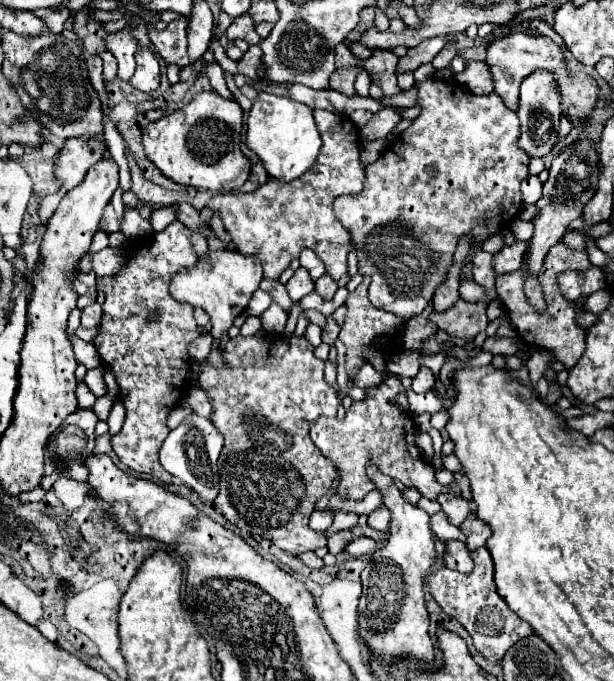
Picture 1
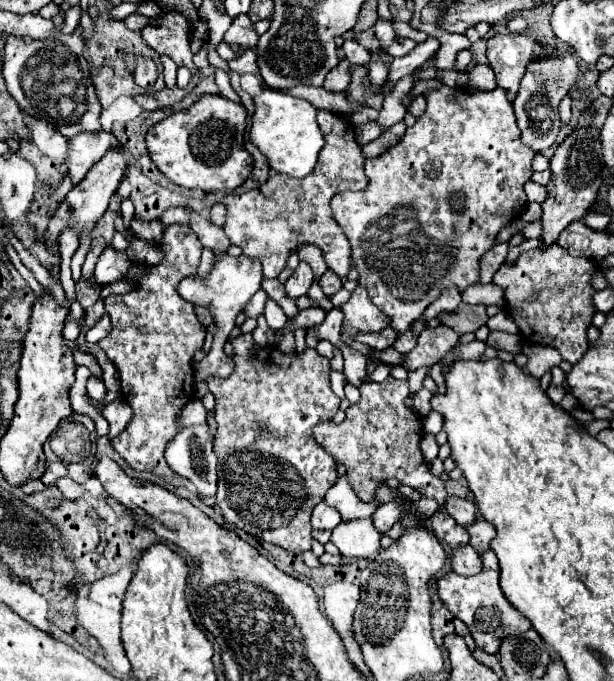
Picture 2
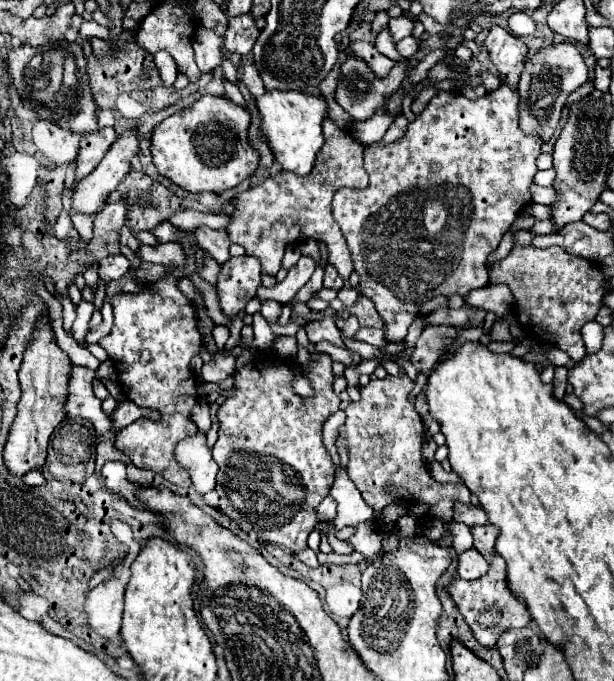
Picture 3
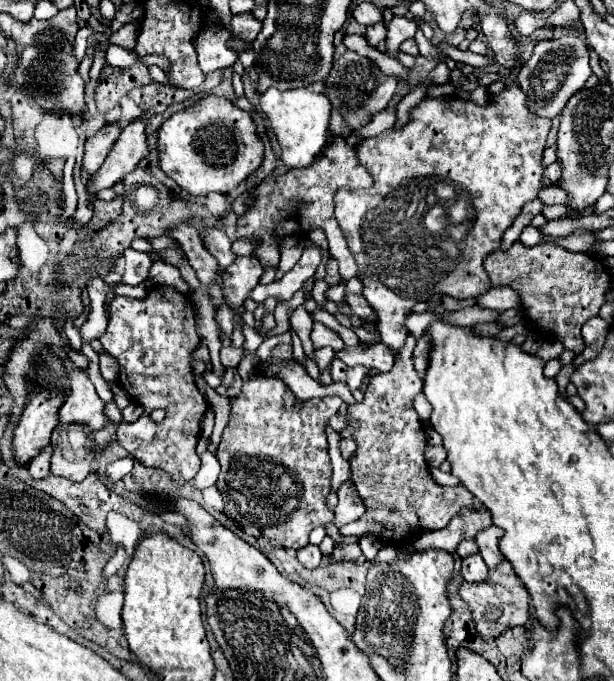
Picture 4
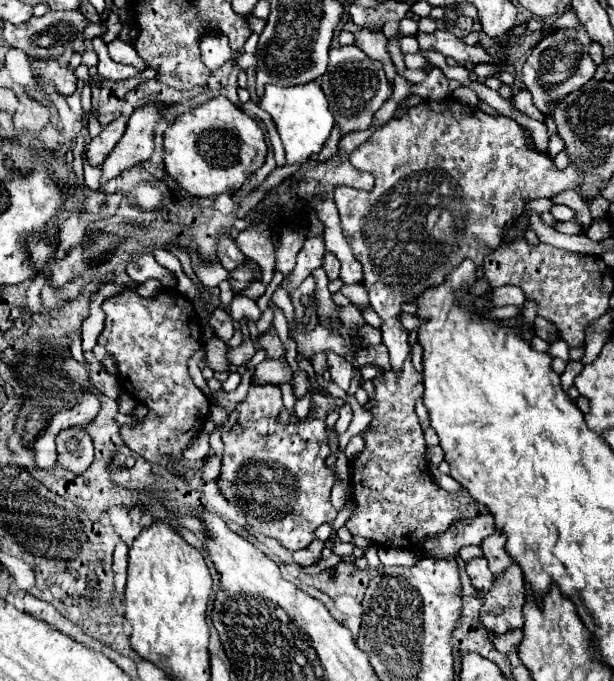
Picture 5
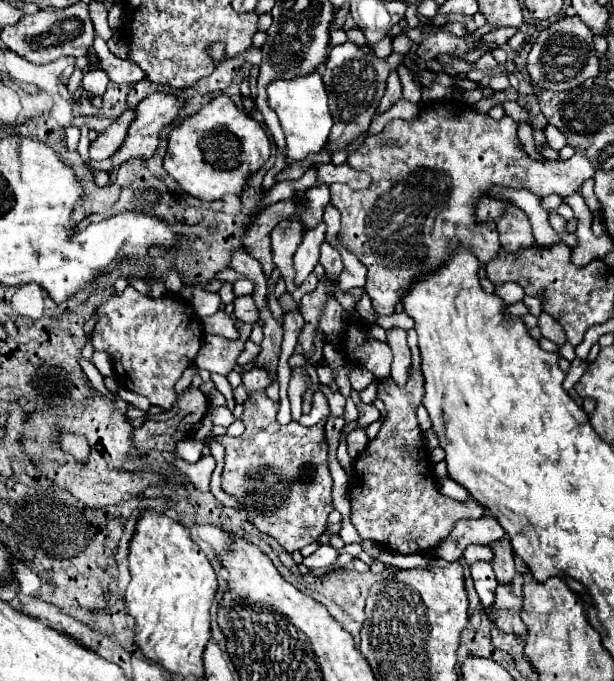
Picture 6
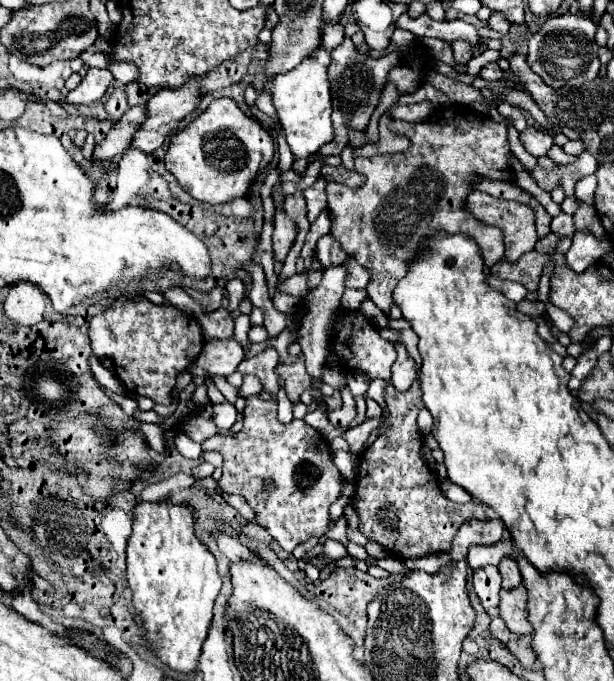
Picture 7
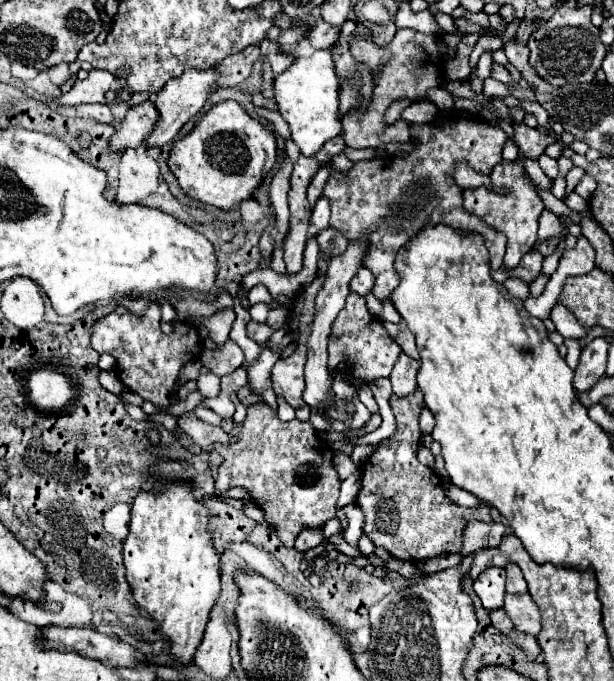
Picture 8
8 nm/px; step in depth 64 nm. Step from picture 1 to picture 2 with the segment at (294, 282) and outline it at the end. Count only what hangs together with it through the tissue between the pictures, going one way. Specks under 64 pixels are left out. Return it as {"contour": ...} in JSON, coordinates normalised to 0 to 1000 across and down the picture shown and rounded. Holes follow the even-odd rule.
{"contour":[[[489,385],[489,391],[476,399],[476,405],[469,408],[469,414],[463,417],[466,420],[466,432],[472,438],[489,438],[489,435],[498,435],[505,420],[511,414],[511,405],[508,405],[508,396],[498,385]]]}

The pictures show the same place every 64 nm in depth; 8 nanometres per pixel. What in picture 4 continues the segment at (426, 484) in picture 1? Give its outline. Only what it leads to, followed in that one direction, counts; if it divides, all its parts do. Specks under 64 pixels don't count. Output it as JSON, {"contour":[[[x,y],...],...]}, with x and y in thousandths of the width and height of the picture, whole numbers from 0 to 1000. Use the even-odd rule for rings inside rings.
{"contour":[[[664,490],[658,511],[645,523],[642,540],[632,549],[612,549],[603,552],[603,564],[593,573],[593,587],[586,593],[570,593],[567,596],[567,620],[577,623],[577,637],[573,646],[580,649],[580,664],[570,673],[570,705],[580,711],[593,740],[596,740],[596,755],[554,775],[554,787],[590,787],[590,784],[606,784],[619,790],[625,799],[638,802],[661,802],[671,796],[674,781],[704,781],[730,772],[730,767],[752,749],[752,746],[769,746],[769,725],[752,717],[730,717],[717,714],[707,708],[700,699],[691,661],[694,661],[694,634],[691,623],[684,620],[678,602],[671,599],[671,587],[681,576],[687,576],[687,558],[678,549],[671,537],[671,514],[678,508],[674,490]]]}

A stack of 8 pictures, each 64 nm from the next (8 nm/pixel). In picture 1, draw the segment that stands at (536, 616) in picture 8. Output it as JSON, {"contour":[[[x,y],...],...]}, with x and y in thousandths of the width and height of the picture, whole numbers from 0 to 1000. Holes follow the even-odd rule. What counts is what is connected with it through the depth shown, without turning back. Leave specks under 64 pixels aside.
{"contour":[[[779,805],[769,811],[772,837],[765,843],[749,843],[743,837],[717,834],[694,846],[694,858],[700,863],[704,878],[713,884],[713,890],[736,907],[743,907],[769,934],[772,952],[801,972],[814,972],[827,952],[840,946],[844,940],[853,940],[870,931],[866,919],[857,916],[850,907],[844,907],[827,887],[811,875],[808,858],[805,858],[805,828],[795,805]]]}

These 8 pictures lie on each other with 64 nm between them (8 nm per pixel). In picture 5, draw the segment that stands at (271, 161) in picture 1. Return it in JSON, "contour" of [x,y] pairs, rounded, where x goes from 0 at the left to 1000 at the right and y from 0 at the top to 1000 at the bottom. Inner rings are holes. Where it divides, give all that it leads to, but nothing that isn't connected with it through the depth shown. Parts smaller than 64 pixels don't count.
{"contour":[[[515,120],[479,129],[453,129],[446,123],[436,123],[423,147],[423,159],[430,159],[450,182],[450,191],[466,220],[469,241],[495,241],[508,226],[518,226],[528,209],[534,206],[544,182],[544,173],[534,162],[534,147]]]}

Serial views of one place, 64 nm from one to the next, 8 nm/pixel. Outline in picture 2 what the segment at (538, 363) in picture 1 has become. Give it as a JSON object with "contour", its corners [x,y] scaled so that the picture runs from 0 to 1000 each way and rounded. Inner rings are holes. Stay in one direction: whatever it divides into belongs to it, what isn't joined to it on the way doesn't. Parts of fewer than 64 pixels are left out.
{"contour":[[[853,505],[850,517],[860,523],[857,543],[866,546],[870,555],[883,555],[889,546],[896,546],[902,537],[915,532],[915,523],[902,511],[893,511],[893,508]]]}

